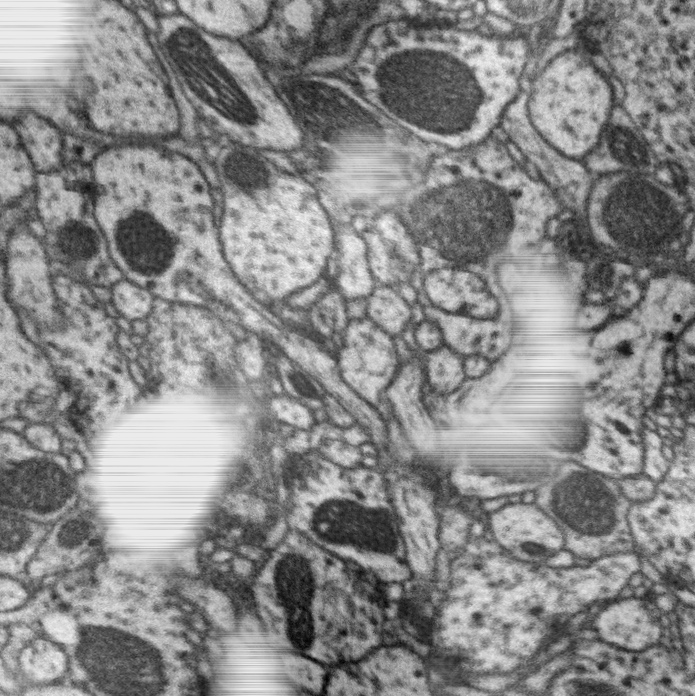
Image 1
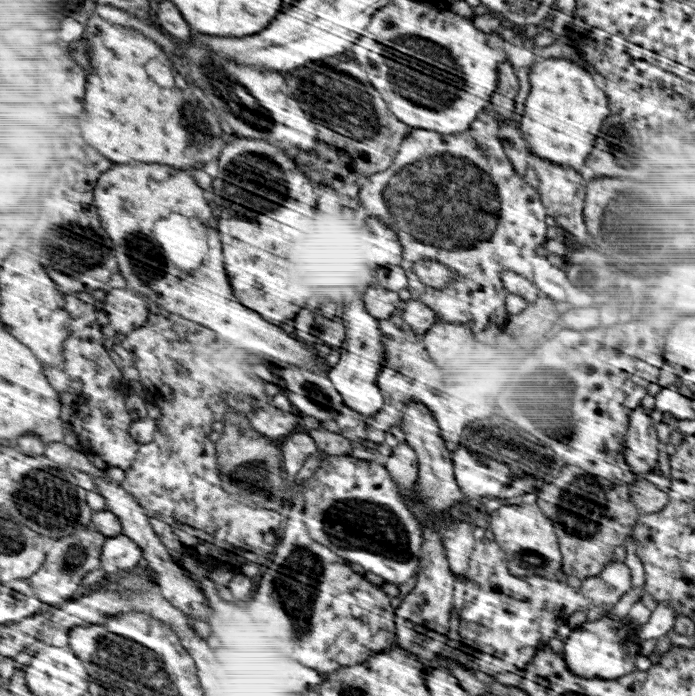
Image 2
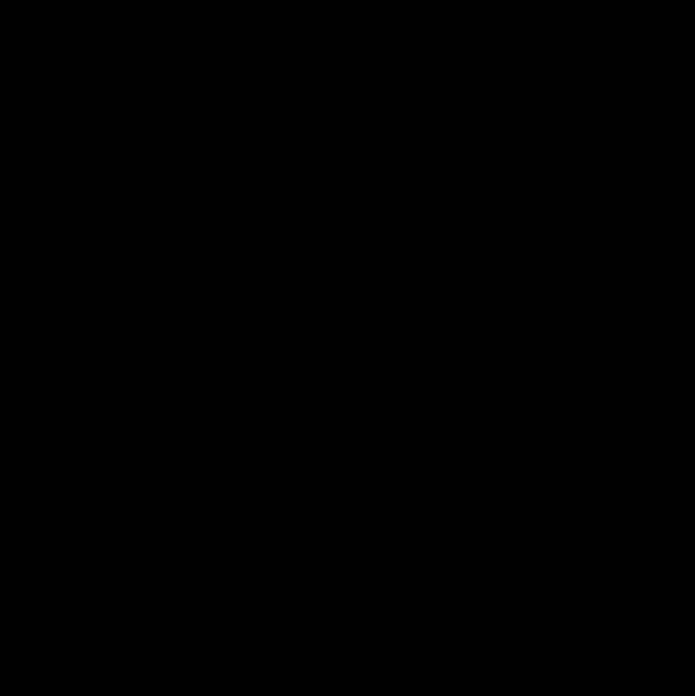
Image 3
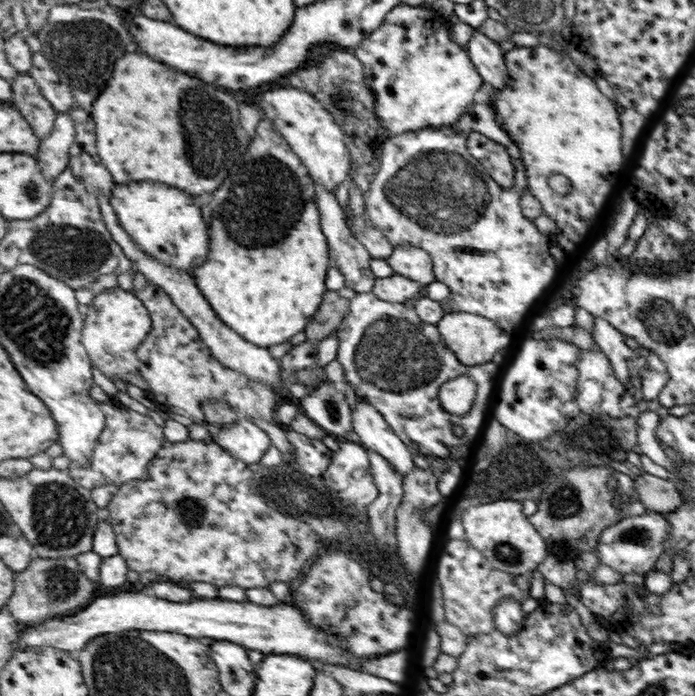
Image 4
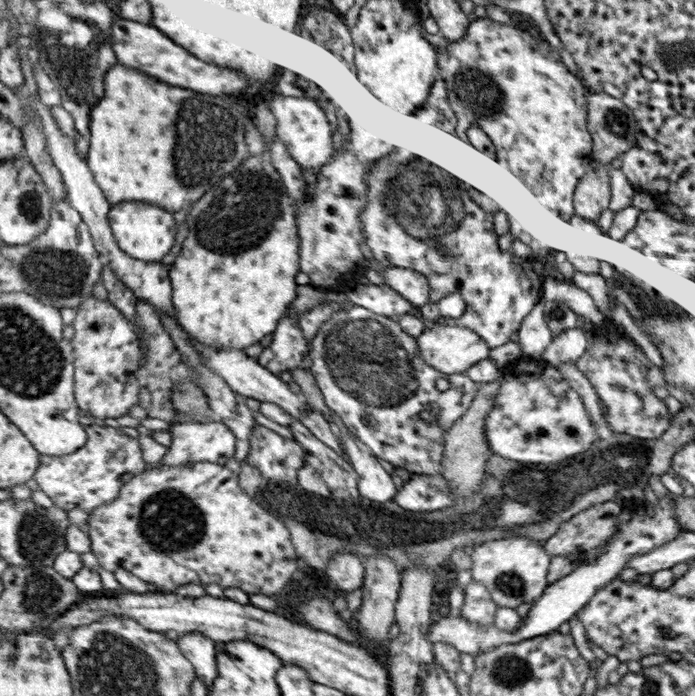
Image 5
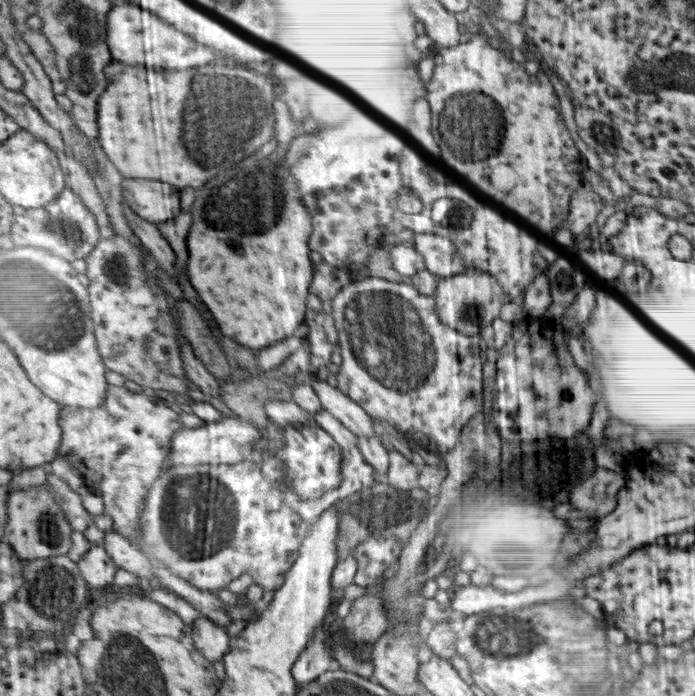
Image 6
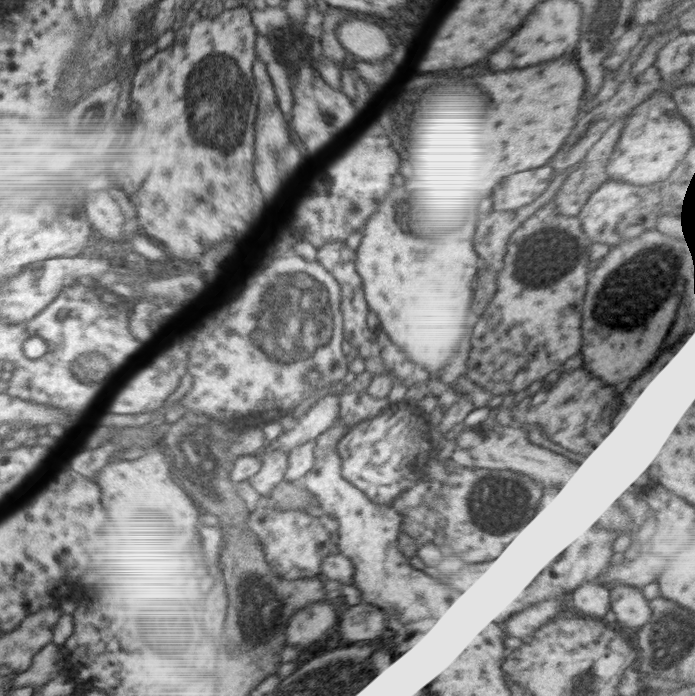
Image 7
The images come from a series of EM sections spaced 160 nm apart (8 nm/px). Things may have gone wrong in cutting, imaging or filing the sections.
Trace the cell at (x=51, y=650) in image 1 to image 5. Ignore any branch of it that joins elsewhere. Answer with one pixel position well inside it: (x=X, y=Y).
(x=26, y=687)

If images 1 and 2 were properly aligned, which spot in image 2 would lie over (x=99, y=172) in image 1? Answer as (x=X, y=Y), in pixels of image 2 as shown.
(x=99, y=184)

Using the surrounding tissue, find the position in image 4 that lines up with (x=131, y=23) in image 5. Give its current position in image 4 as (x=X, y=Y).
(x=136, y=18)

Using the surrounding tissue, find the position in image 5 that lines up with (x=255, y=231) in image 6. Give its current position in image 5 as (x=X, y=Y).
(x=235, y=255)

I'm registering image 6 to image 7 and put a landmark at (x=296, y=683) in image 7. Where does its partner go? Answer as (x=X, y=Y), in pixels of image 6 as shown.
(x=362, y=693)

